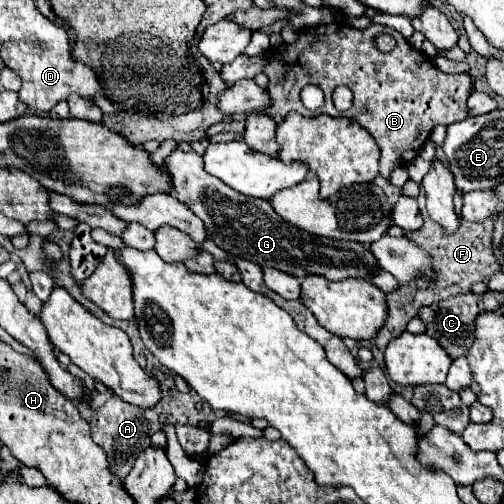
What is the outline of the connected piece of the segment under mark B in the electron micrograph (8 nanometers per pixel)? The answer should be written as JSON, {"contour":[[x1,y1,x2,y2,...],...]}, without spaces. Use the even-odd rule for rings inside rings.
{"contour":[[333,23,333,25,303,29,295,43,281,45,281,51,271,49,269,65,265,67,265,75,269,77,269,95,273,99,273,107,269,109,271,117,277,117,277,115,285,117,289,111,299,111,301,115,307,115,307,117,327,113,331,117,349,117,349,119,357,121,361,127,365,127,373,135,373,139,377,141,379,149,381,149,381,161,379,163,381,163,381,175,383,177,389,177,393,167,409,163,411,159,415,159,417,151,429,139,435,125,451,125,451,123,457,123,457,121,461,121,469,115,469,111,467,111,469,73,451,75,451,73,439,71,433,65,433,61,425,53,413,49,401,33,397,33,395,29,389,29,389,27,375,25,375,23,369,25,367,29,355,29,347,23],[379,33,389,33,389,35,395,37,397,45,393,47,391,53,383,53,383,51,377,49,375,37],[307,83,321,87,323,93,325,93,325,103,317,111,309,111,301,103,299,93],[337,85,347,85,353,91,353,105,347,111,337,111,333,101,331,101,331,93]]}

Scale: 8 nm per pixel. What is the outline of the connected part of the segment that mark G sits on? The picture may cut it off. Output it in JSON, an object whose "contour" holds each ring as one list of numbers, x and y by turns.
{"contour":[[173,151,163,167,171,173,173,189,177,199,181,199,189,209,205,223,207,233,217,247,225,249,231,257,253,261,261,267,277,267,297,279,307,275,323,275,329,281,341,279,367,279,371,281,373,273,379,269,377,261,373,261,373,253,369,247,355,241,339,241,339,239,325,239,313,237,295,225,287,225,277,217,275,209,267,199,253,199,229,189,223,181,209,175,203,167,203,157,195,151]]}

